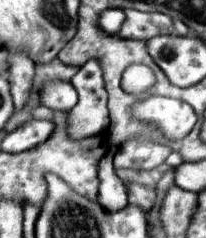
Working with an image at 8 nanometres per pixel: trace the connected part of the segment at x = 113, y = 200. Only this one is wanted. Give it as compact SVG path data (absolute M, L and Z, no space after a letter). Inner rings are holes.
M107 153L99 161L99 191L97 191L97 201L103 205L107 211L117 211L127 205L127 187L119 179L113 167L111 153Z

